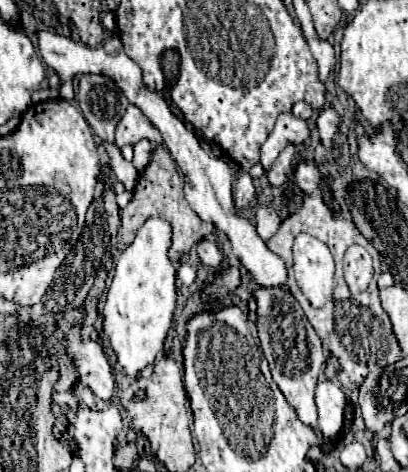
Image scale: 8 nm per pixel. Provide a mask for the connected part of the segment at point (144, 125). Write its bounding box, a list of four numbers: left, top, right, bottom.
[117,105,161,145]

